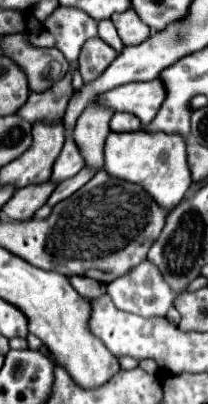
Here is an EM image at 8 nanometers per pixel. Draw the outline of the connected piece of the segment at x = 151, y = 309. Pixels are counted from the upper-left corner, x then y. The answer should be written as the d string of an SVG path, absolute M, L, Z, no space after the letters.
M150 260L112 280L106 290L116 308L140 316L166 316L176 296Z

